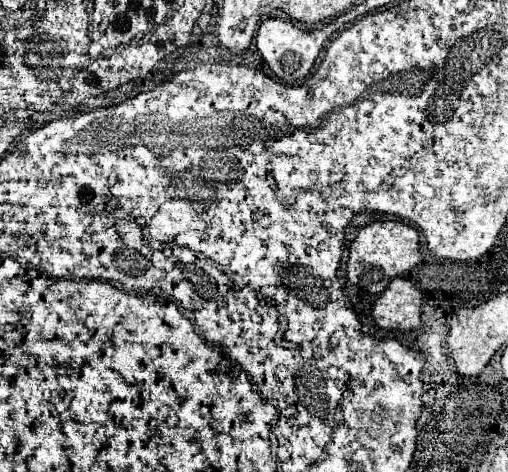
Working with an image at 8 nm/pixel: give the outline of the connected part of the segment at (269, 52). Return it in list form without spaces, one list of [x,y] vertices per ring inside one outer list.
[[[266,18],[256,34],[256,46],[264,58],[264,62],[272,68],[272,72],[276,76],[280,76],[282,80],[286,80],[286,84],[294,84],[292,80],[300,80],[304,76],[308,76],[308,72],[314,66],[314,60],[318,58],[320,50],[324,48],[326,40],[340,30],[340,18],[334,22],[324,24],[322,28],[316,30],[302,30],[298,28],[292,20],[284,20],[284,18]]]

